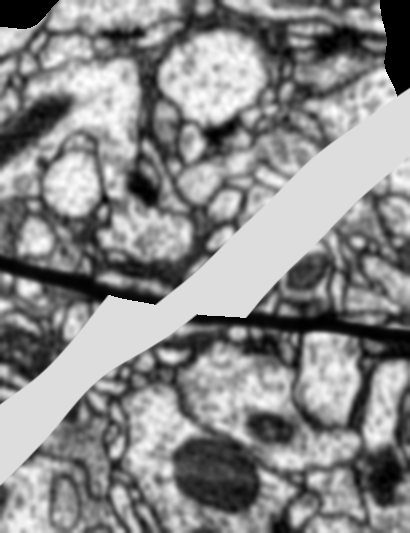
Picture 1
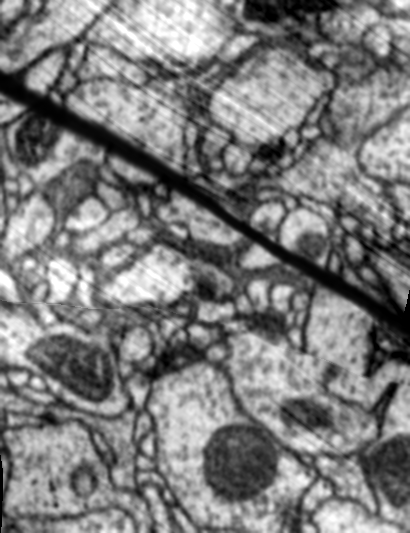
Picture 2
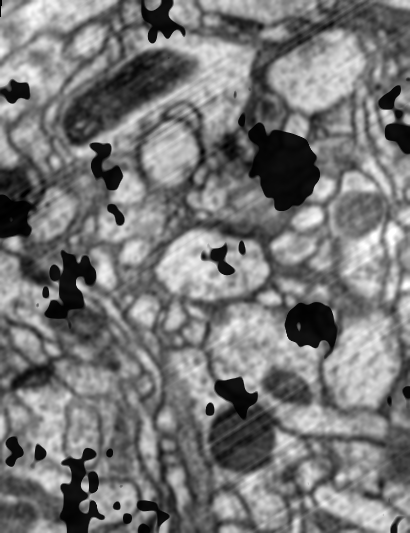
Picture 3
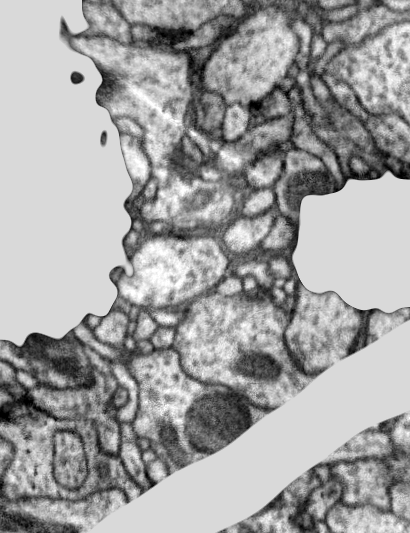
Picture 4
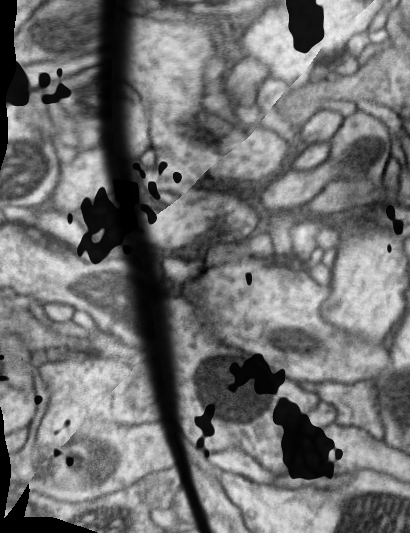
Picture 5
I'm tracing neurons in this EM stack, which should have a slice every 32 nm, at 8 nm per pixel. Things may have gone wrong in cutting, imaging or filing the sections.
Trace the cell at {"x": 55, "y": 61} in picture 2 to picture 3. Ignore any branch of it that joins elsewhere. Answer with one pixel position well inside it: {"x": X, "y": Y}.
{"x": 89, "y": 41}

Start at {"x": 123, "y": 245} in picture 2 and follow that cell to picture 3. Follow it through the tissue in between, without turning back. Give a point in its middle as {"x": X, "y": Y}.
{"x": 135, "y": 253}

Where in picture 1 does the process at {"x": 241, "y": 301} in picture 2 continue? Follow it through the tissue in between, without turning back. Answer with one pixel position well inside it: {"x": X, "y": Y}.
{"x": 237, "y": 333}

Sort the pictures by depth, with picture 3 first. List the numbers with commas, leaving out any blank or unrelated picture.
3, 4, 1, 5, 2

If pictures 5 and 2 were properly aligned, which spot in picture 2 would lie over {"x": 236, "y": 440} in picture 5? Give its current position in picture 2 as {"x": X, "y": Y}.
{"x": 236, "y": 516}

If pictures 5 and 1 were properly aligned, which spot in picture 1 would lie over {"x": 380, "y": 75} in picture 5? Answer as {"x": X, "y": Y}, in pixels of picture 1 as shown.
{"x": 275, "y": 147}

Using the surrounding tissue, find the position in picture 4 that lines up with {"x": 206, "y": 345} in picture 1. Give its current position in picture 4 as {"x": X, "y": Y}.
{"x": 201, "y": 302}

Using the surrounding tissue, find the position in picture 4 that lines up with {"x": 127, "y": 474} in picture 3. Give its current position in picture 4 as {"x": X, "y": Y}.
{"x": 114, "y": 481}

